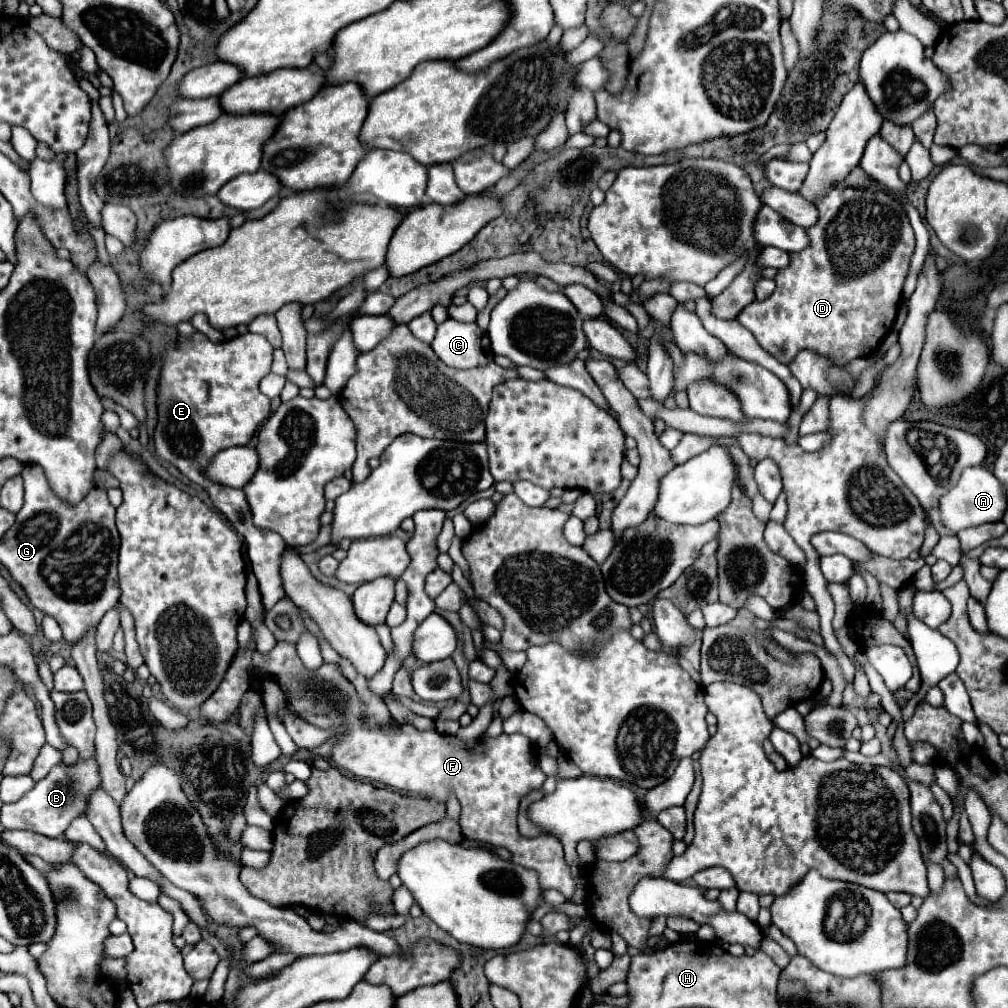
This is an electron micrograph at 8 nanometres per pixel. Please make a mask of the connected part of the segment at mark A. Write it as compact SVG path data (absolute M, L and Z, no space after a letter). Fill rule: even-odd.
M973 466L973 468L963 470L957 486L953 490L949 490L945 496L941 496L939 512L941 512L943 524L949 530L959 532L969 526L979 526L985 522L999 522L1005 514L1005 506L1007 506L1007 502L1005 502L1003 484L985 466Z

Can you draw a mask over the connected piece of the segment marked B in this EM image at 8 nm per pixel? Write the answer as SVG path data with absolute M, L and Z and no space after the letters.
M87 758L75 766L55 766L47 778L39 780L33 790L29 790L19 802L3 804L1 808L1 824L7 830L31 830L49 838L63 838L69 822L77 818L77 814L85 812L85 794L99 786L101 778L97 774L97 762Z

